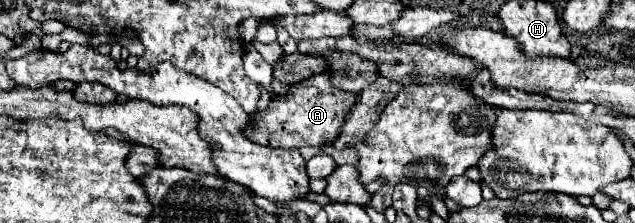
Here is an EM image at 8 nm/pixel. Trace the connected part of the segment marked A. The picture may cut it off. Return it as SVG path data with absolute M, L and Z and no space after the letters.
M316 74L300 84L294 84L288 94L272 96L268 110L254 112L254 126L246 130L246 136L262 146L272 148L302 148L302 146L326 146L332 144L340 134L346 118L350 116L352 106L356 104L356 94L332 88L332 82L326 74Z

